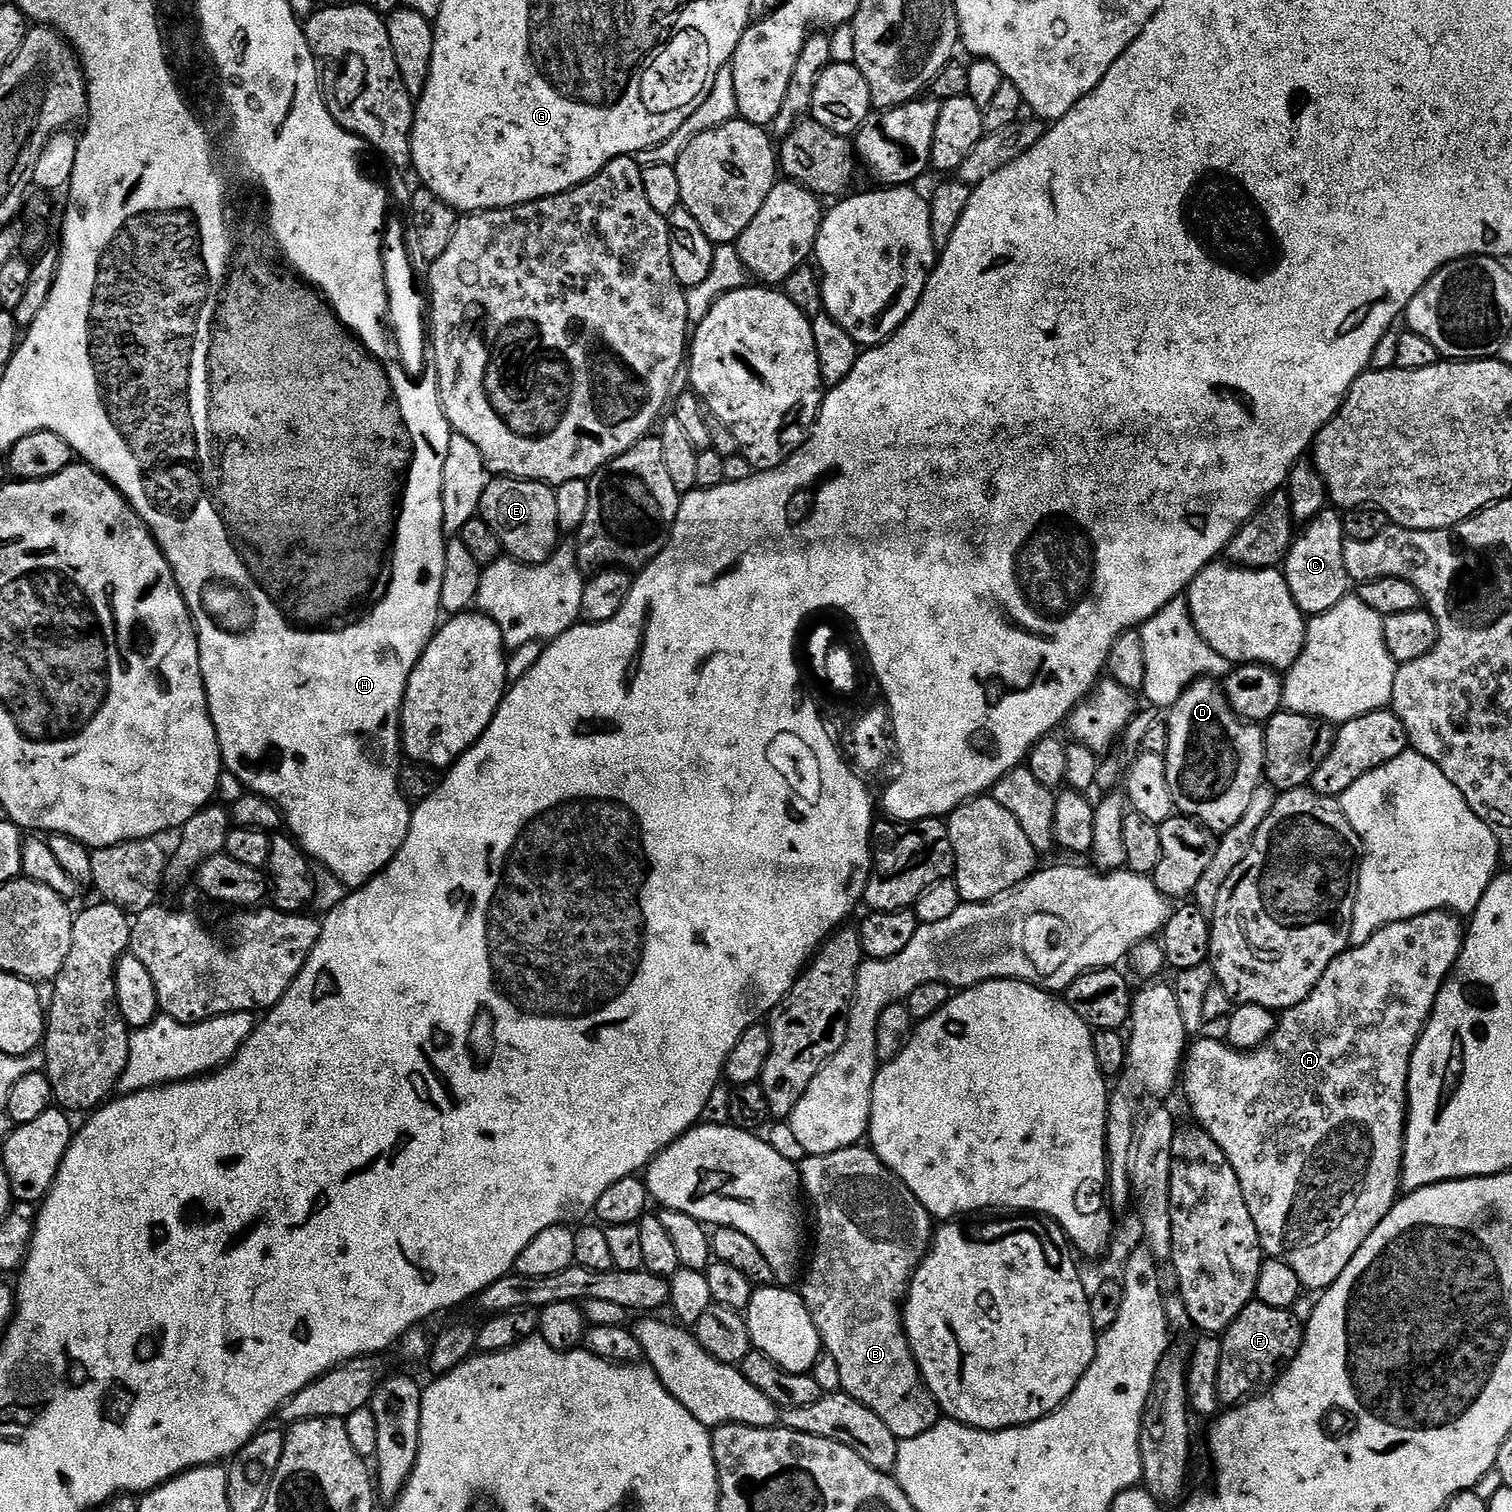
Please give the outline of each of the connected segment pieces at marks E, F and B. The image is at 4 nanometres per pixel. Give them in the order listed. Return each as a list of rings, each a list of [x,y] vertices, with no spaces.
[[[489,479],[482,494],[479,515],[492,527],[494,534],[498,534],[503,551],[521,564],[546,562],[562,540],[556,493],[539,480]]]
[[[1259,1302],[1248,1304],[1246,1310],[1242,1310],[1242,1314],[1238,1314],[1238,1318],[1234,1318],[1232,1325],[1222,1333],[1222,1362],[1218,1362],[1218,1398],[1221,1405],[1235,1406],[1275,1384],[1286,1362],[1298,1354],[1304,1341],[1304,1329],[1305,1325],[1294,1318],[1289,1309],[1266,1306]]]
[[[853,1146],[842,1150],[834,1150],[834,1154],[805,1155],[798,1167],[803,1195],[807,1199],[809,1196],[812,1199],[813,1206],[816,1207],[816,1249],[812,1252],[812,1265],[809,1266],[808,1273],[806,1273],[807,1268],[803,1273],[803,1276],[805,1275],[804,1285],[799,1285],[798,1291],[804,1297],[806,1310],[810,1310],[810,1318],[814,1318],[814,1326],[818,1326],[818,1334],[820,1335],[823,1351],[832,1355],[834,1362],[838,1364],[838,1371],[841,1374],[841,1389],[844,1393],[858,1402],[862,1402],[862,1406],[874,1410],[874,1414],[878,1414],[878,1418],[882,1418],[882,1422],[886,1422],[886,1427],[890,1430],[890,1434],[894,1434],[897,1440],[918,1438],[918,1434],[926,1434],[926,1430],[930,1430],[933,1426],[940,1423],[942,1413],[934,1394],[930,1394],[930,1390],[920,1373],[920,1367],[917,1366],[914,1354],[910,1350],[908,1335],[904,1332],[902,1305],[904,1297],[908,1295],[908,1283],[912,1281],[916,1268],[924,1260],[924,1257],[928,1255],[932,1247],[934,1218],[928,1213],[926,1206],[922,1206],[922,1202],[918,1202],[918,1198],[914,1198],[914,1194],[910,1194],[907,1186],[881,1162],[871,1147]]]

